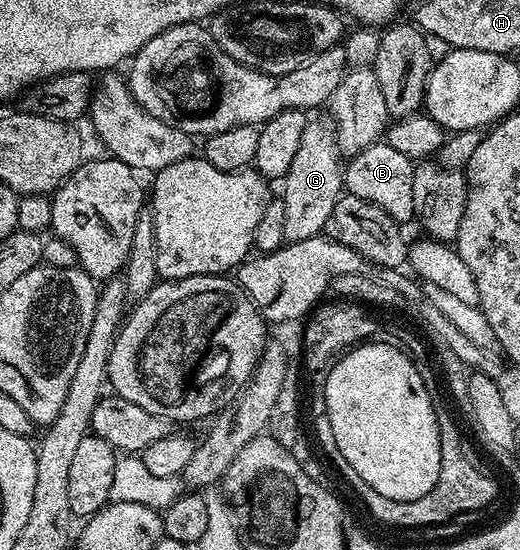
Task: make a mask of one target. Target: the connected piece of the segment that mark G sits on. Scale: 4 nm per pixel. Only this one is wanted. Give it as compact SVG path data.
M310 117L303 128L303 140L299 140L299 149L291 168L287 168L283 179L283 208L287 212L287 221L283 227L286 242L298 242L316 238L331 216L337 199L343 194L343 155L339 149L337 131L328 117Z

